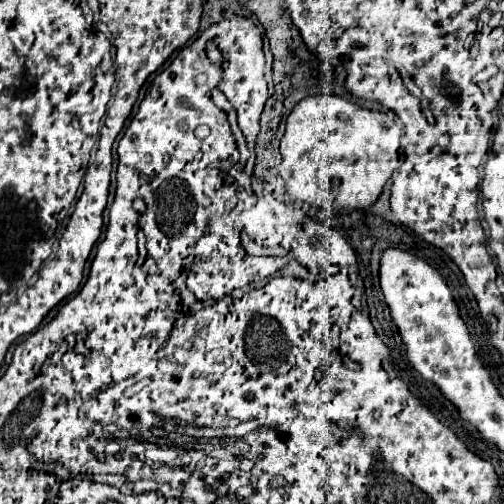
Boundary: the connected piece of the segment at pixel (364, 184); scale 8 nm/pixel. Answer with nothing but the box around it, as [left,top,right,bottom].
[279,96,401,216]

